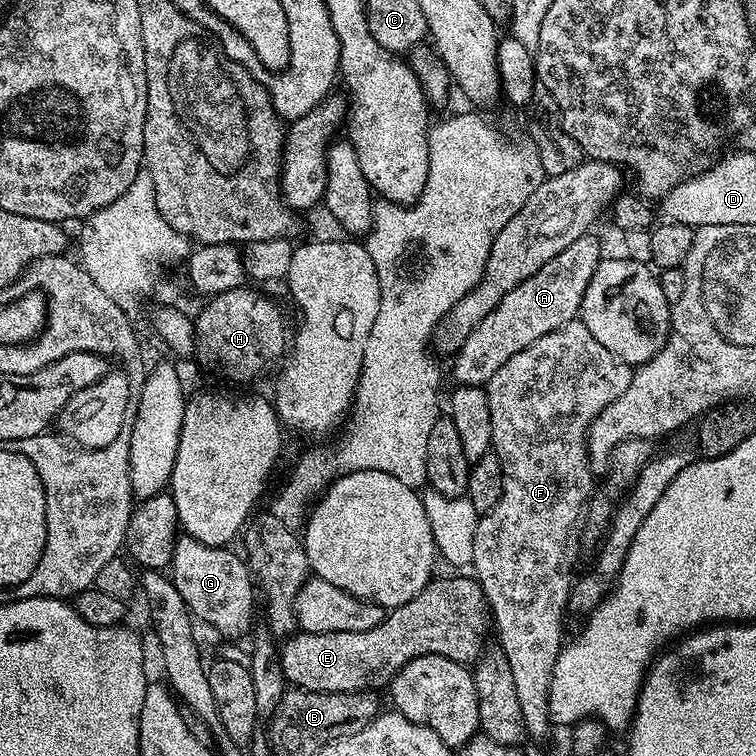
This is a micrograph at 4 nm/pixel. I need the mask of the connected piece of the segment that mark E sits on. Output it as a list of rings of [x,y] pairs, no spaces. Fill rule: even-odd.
[[[468,576],[433,578],[410,602],[391,609],[380,623],[361,632],[306,632],[297,631],[279,645],[280,665],[285,681],[293,689],[318,692],[362,692],[379,690],[391,684],[394,674],[419,656],[438,654],[465,666],[479,660],[486,647],[484,631],[490,628],[490,605],[480,589],[480,581]]]

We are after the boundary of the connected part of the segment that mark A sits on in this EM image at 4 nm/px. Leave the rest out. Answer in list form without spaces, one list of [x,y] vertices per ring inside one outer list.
[[[587,234],[578,238],[566,250],[546,262],[536,274],[531,274],[530,278],[506,294],[498,306],[478,323],[451,361],[452,376],[457,385],[484,386],[514,354],[526,350],[526,346],[538,342],[538,338],[558,331],[579,317],[586,286],[590,284],[590,278],[602,259],[600,244],[593,236]]]

